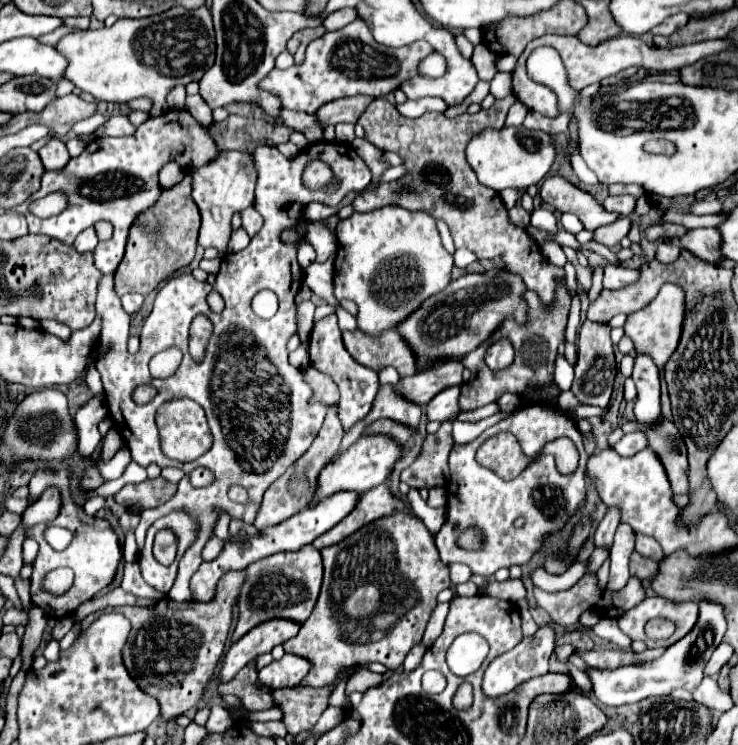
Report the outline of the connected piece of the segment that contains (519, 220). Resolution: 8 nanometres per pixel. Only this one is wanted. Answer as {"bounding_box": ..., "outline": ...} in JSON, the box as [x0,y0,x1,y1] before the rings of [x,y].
{"bounding_box":[508,204,530,228],"outline":[[[516,204],[514,208],[510,208],[508,214],[510,214],[510,220],[512,220],[514,224],[520,224],[522,228],[526,228],[526,226],[530,224],[530,212],[526,212],[526,210],[522,208],[522,204]]]}

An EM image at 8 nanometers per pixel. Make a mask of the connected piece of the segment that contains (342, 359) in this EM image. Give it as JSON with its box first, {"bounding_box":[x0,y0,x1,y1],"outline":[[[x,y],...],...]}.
{"bounding_box":[308,314,380,430],"outline":[[[336,314],[324,316],[324,318],[314,322],[314,328],[312,328],[312,334],[310,334],[310,342],[308,342],[308,354],[310,354],[310,366],[316,368],[318,372],[330,376],[334,380],[334,384],[338,386],[338,392],[340,392],[338,418],[340,418],[344,430],[350,430],[352,424],[356,424],[358,420],[362,420],[370,412],[372,402],[374,402],[376,392],[378,392],[378,386],[380,386],[378,384],[378,374],[372,372],[370,368],[360,366],[346,352],[346,348],[342,344],[342,338],[340,338],[340,328],[338,328]]]}

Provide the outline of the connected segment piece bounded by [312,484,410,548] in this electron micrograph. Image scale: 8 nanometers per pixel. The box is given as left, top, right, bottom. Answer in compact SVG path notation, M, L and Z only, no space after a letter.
M380 484L378 488L370 488L360 494L354 510L344 520L340 520L340 524L336 524L332 530L318 536L312 544L316 548L338 544L340 540L344 540L344 536L350 536L352 532L356 532L356 528L362 528L368 520L376 520L376 516L388 516L388 512L396 512L396 510L410 512L410 508L402 500L392 496L384 488L384 484Z

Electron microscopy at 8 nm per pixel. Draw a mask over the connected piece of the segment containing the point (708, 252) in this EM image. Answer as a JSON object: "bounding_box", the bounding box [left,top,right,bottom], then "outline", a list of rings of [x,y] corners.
{"bounding_box":[680,228,722,264],"outline":[[[716,228],[688,230],[680,238],[680,242],[686,250],[690,250],[692,254],[700,256],[702,260],[706,260],[710,264],[716,264],[718,260],[722,260],[722,256],[720,256],[720,234],[716,232]]]}

